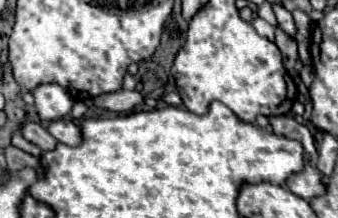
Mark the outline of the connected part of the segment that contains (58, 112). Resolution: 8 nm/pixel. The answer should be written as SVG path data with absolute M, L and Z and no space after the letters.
M61 85L37 87L33 91L33 97L35 97L35 105L37 105L37 113L39 113L41 121L61 119L73 107L71 95L65 93L65 89L61 89Z

